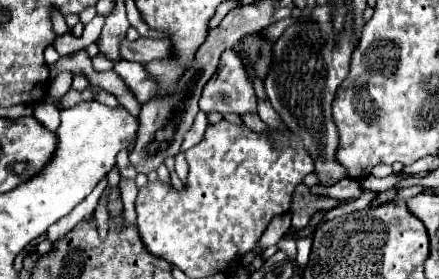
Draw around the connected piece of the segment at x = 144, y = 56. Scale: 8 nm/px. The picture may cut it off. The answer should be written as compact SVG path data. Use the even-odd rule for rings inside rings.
M140 37L138 41L128 41L124 39L120 45L120 53L126 61L154 61L154 59L170 59L172 57L172 41L170 39L144 39Z

